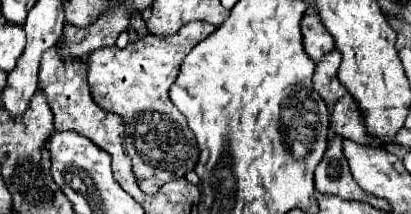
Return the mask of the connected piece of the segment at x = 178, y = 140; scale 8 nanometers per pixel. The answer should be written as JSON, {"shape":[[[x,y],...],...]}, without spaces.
{"shape":[[[196,20],[182,26],[180,32],[172,36],[162,38],[148,34],[142,40],[128,44],[124,50],[110,46],[98,48],[88,56],[88,82],[92,96],[98,106],[122,116],[128,140],[124,146],[132,158],[134,178],[146,194],[156,194],[166,182],[186,176],[186,172],[194,170],[200,158],[196,138],[192,130],[188,130],[184,114],[180,114],[168,98],[168,90],[178,76],[182,58],[214,30],[212,24]]]}

